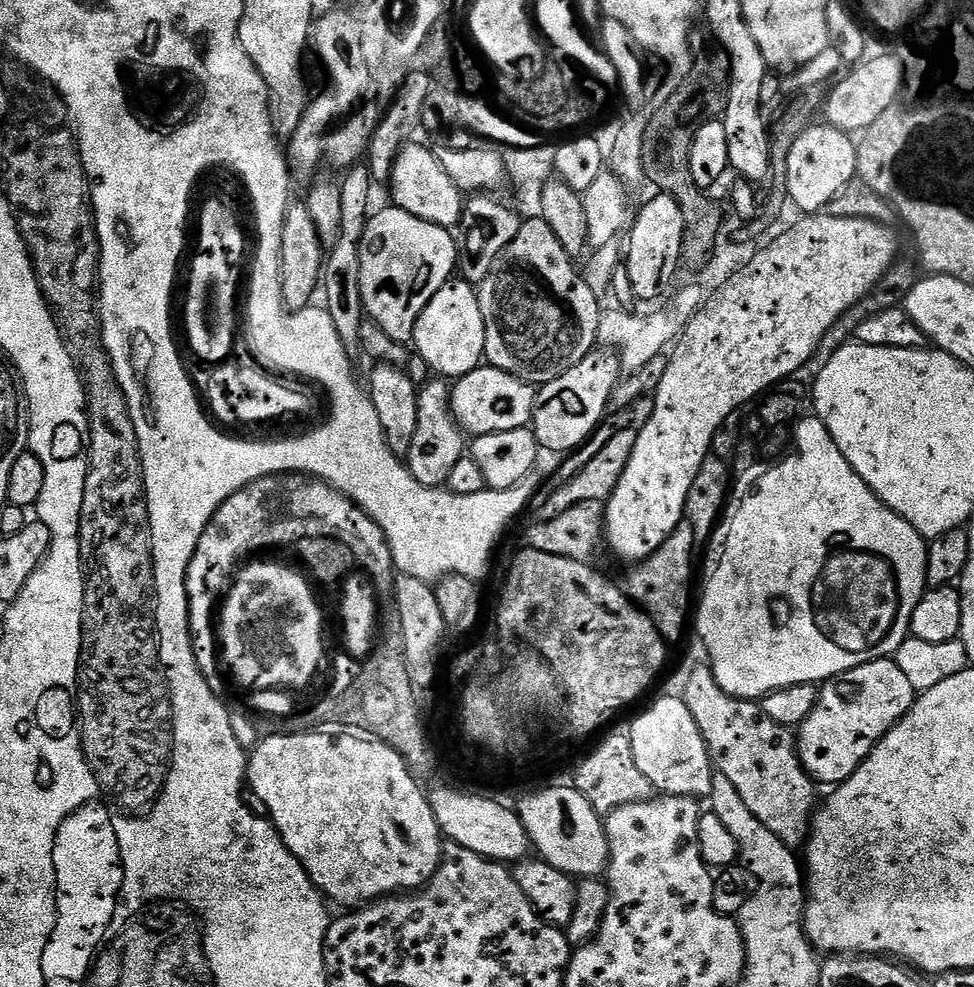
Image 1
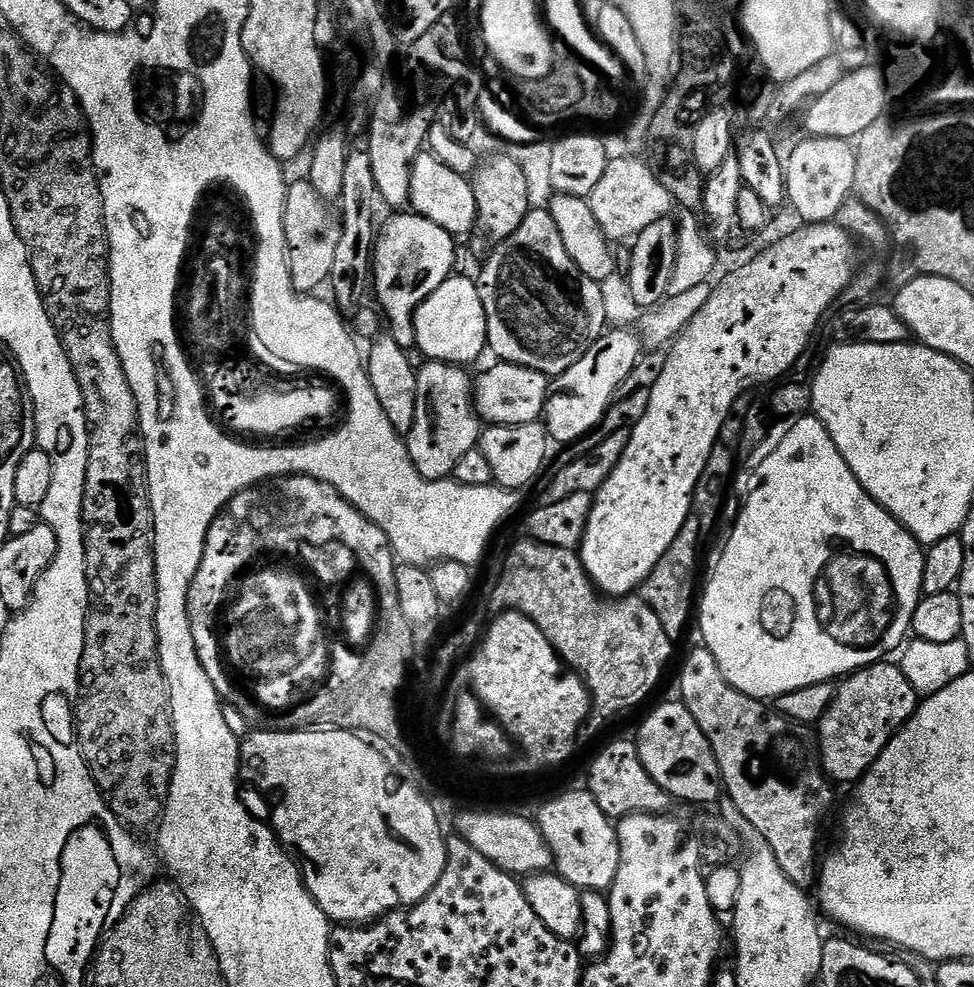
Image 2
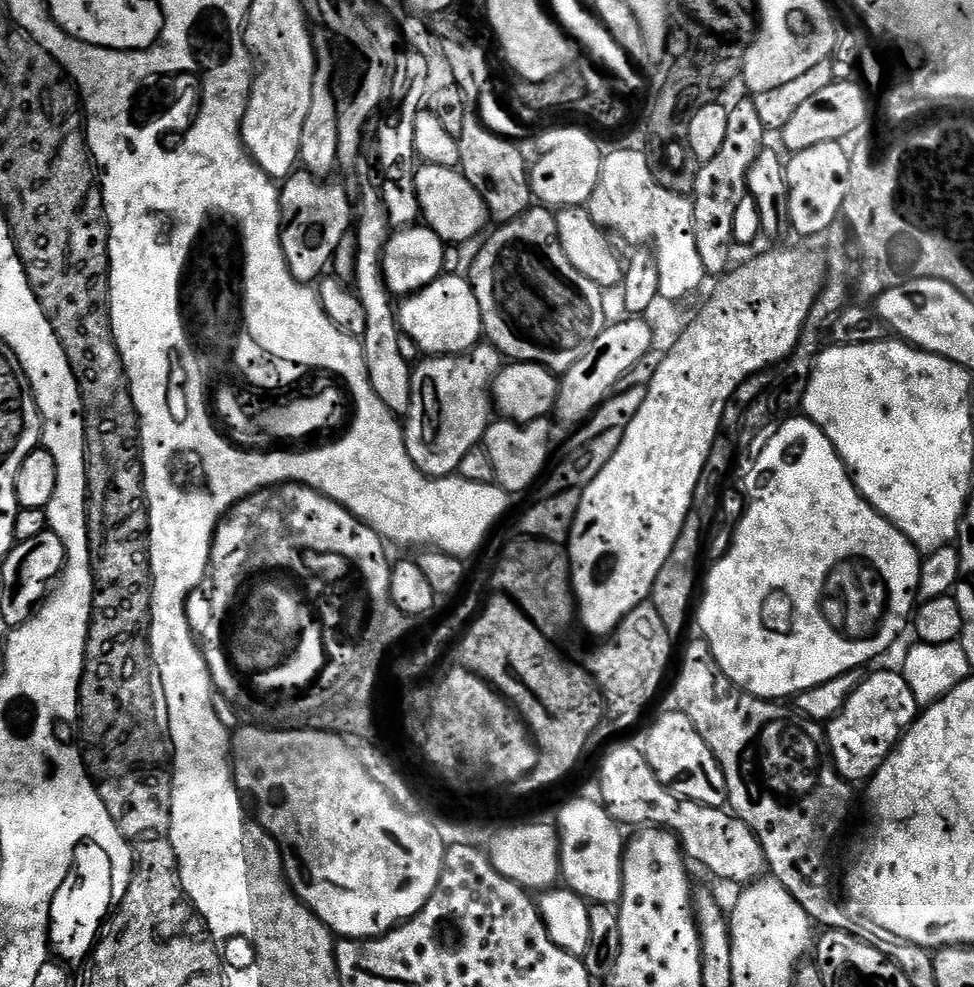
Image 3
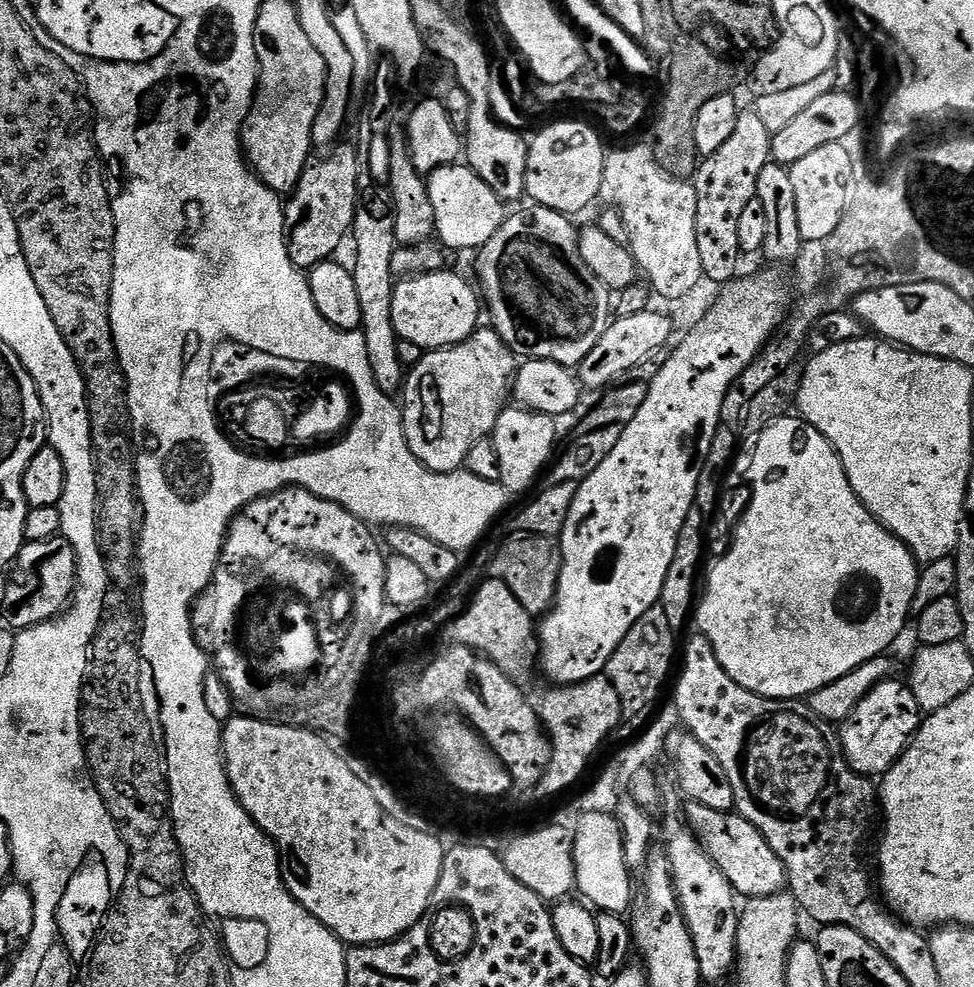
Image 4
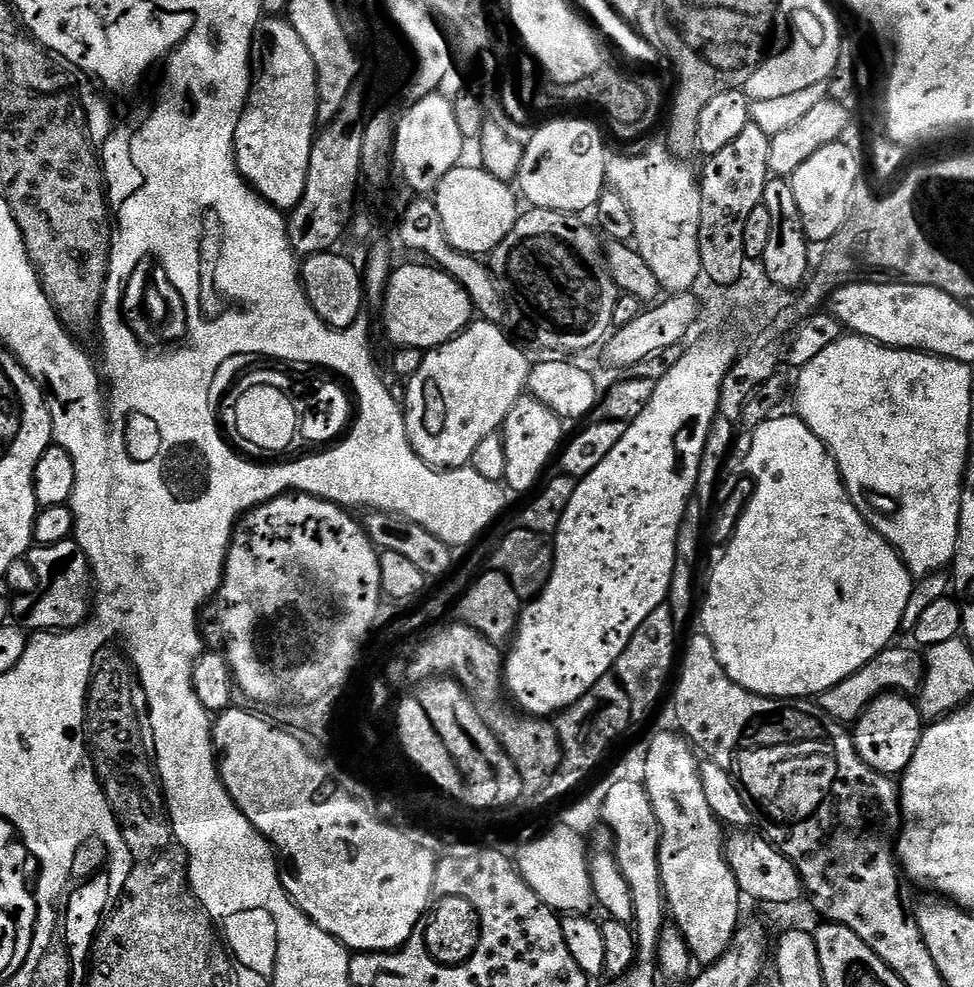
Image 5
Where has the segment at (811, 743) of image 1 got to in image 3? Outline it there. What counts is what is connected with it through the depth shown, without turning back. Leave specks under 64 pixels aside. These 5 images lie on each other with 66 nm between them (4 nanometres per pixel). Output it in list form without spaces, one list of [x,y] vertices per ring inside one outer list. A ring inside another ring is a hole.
[[[876,672],[873,676],[865,675],[860,684],[846,698],[842,710],[827,721],[828,751],[832,762],[840,772],[840,777],[849,782],[867,782],[873,774],[886,762],[888,755],[896,748],[896,743],[907,732],[908,727],[916,721],[918,705],[911,692],[910,686],[906,686],[906,678],[899,672]]]

